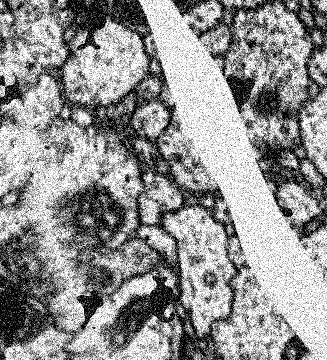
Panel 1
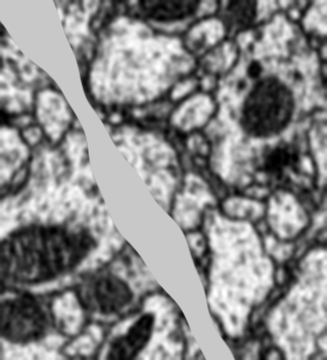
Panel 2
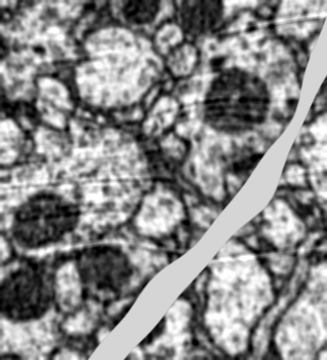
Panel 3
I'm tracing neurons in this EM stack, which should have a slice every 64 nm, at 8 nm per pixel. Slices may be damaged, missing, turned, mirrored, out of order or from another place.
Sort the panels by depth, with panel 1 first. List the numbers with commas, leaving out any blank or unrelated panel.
1, 2, 3

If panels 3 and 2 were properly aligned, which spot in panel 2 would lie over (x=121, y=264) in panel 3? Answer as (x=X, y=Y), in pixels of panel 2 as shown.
(x=125, y=291)

